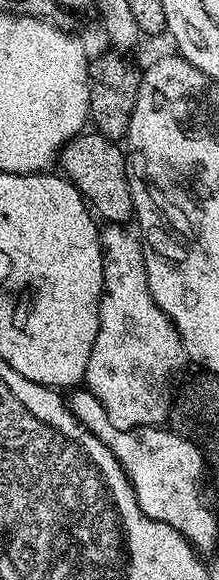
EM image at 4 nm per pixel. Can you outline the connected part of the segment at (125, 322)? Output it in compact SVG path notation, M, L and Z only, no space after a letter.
M108 225L100 232L102 245L102 273L104 292L100 298L98 313L98 337L94 337L94 349L90 349L90 365L86 365L84 383L104 403L106 413L115 427L154 427L167 420L174 398L172 382L186 364L184 346L175 325L162 313L154 301L148 284L146 261L141 240L128 232L124 225Z

